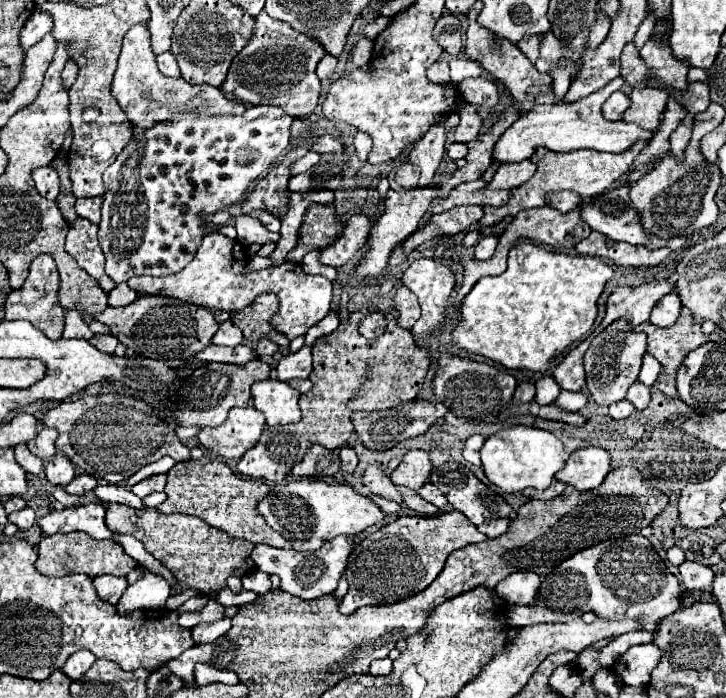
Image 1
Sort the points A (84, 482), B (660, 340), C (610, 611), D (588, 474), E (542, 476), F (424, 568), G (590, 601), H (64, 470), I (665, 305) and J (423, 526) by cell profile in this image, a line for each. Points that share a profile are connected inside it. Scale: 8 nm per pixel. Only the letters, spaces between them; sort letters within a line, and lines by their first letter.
A
B
C G
D
E
F J
H
I

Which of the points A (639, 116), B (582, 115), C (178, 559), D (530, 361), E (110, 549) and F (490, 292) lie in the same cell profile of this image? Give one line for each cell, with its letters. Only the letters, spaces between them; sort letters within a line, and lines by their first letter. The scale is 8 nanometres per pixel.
A
B
C
D F
E

